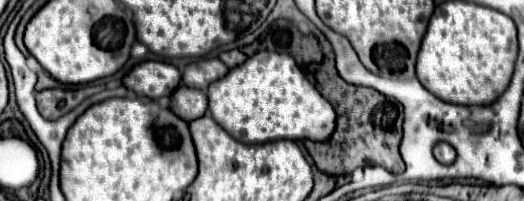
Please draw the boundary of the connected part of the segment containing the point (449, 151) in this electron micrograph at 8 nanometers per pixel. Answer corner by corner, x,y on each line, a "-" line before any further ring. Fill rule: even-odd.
437,142
433,148
433,154
435,154
437,162
441,162
441,164
451,164
457,156
455,148
451,144
445,144
445,142

